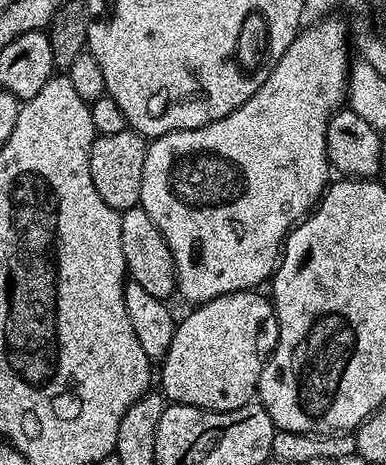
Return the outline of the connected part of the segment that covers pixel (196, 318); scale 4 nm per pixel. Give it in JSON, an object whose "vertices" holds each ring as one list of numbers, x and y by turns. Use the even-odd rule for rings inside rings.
{"vertices":[[255,290,227,292,204,304,192,307,191,313,175,326,173,342,163,356,163,385,161,391,168,401,177,404,192,404,210,412,232,412,241,406,252,403,259,391,259,379,263,373,264,357,259,357,259,331,267,316,272,315,273,304,266,295,258,296]]}

